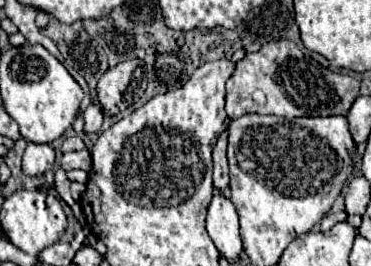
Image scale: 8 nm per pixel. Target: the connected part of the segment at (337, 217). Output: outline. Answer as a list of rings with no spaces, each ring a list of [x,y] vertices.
[[[330,213],[330,215],[326,215],[326,217],[322,219],[322,223],[320,223],[320,231],[326,233],[326,231],[332,229],[338,221],[344,221],[344,219],[346,219],[346,213]]]

